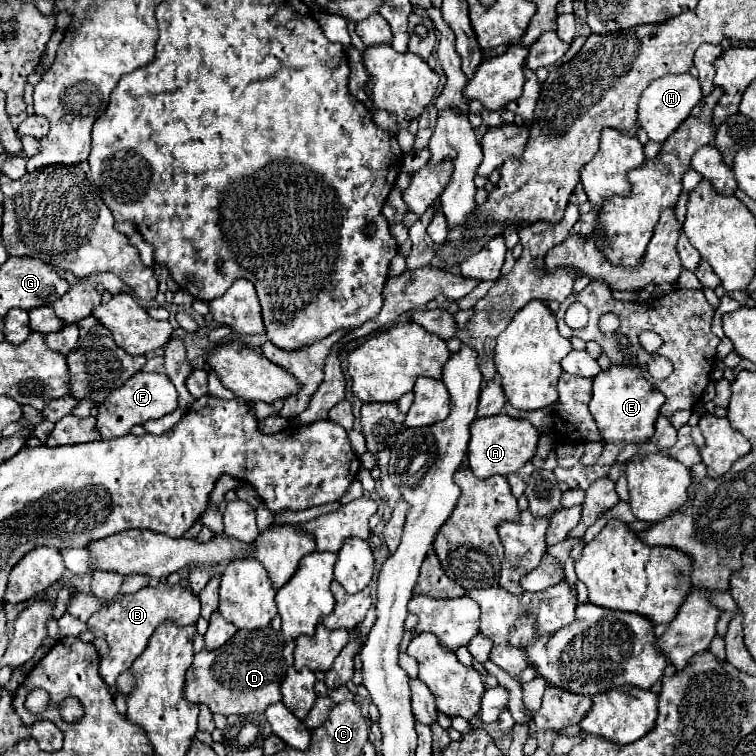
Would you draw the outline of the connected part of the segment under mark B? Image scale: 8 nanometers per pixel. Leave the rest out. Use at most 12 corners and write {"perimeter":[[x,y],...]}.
{"perimeter":[[181,585],[143,587],[93,613],[117,677],[143,653],[163,621],[197,623],[199,597]]}

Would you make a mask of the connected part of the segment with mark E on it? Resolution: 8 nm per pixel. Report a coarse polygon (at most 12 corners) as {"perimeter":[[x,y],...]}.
{"perimeter":[[641,369],[593,379],[605,443],[645,443],[665,397]]}

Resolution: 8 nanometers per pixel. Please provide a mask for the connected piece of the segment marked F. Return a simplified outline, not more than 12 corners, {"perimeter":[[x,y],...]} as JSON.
{"perimeter":[[135,373],[99,405],[101,439],[177,409],[163,373]]}

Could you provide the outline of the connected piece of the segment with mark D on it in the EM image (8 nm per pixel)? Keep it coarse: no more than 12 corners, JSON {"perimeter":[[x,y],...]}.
{"perimeter":[[237,631],[187,669],[185,699],[219,715],[281,701],[295,641]]}

